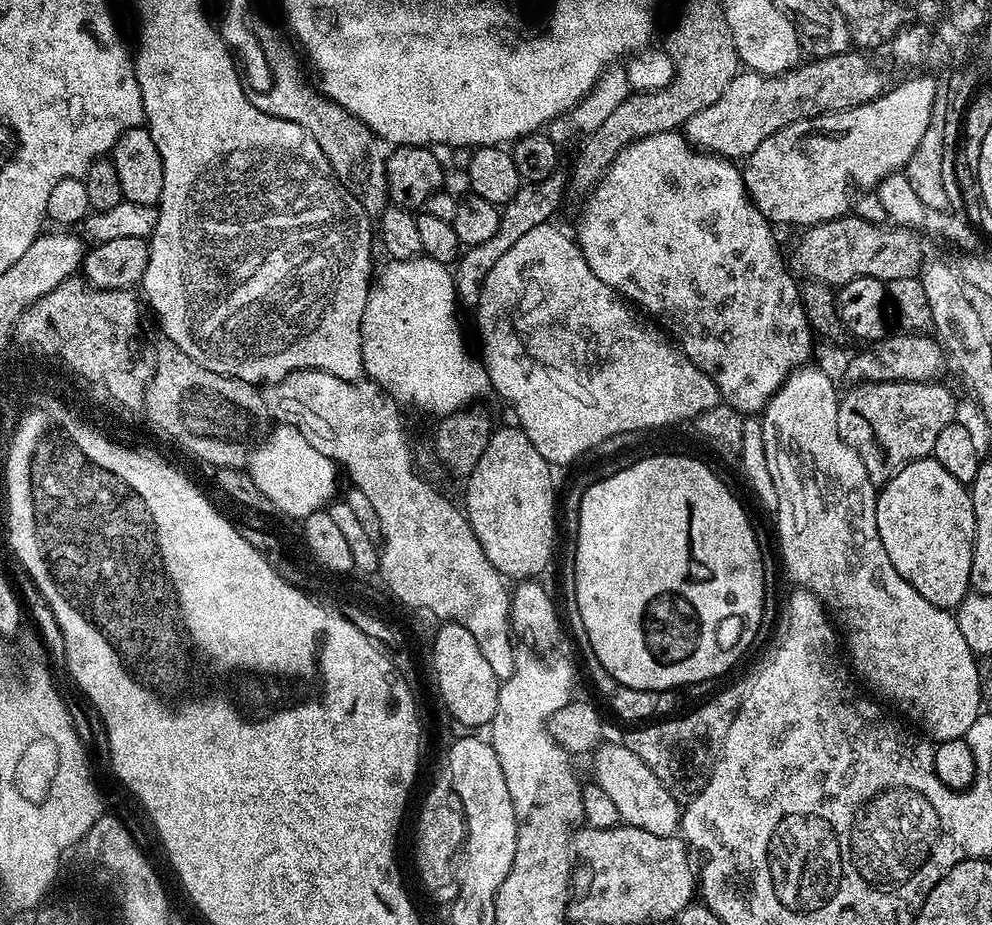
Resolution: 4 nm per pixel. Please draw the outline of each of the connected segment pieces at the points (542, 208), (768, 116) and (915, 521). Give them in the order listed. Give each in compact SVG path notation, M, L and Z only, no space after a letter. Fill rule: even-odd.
M557 174L546 178L540 184L524 184L516 191L516 196L510 203L503 205L500 214L500 232L494 234L494 238L490 242L482 242L478 246L468 248L457 259L454 265L454 283L456 285L456 298L461 305L464 304L468 310L475 309L476 304L480 300L482 294L482 286L486 282L486 274L490 274L490 270L494 270L498 258L502 258L502 254L506 254L506 250L510 250L510 246L514 246L514 242L518 242L518 238L522 238L522 234L526 234L529 230L534 230L534 226L542 226L549 223L556 212L556 207L560 204L560 199L564 196L564 188L566 192L566 180L563 175Z
M820 58L817 60L812 60L810 64L803 63L801 66L795 68L792 71L788 71L785 74L781 74L780 76L764 76L755 71L744 70L736 74L736 76L731 80L729 86L727 86L726 90L723 91L721 98L718 98L718 101L714 102L714 105L706 107L705 110L699 111L698 114L692 115L691 118L688 119L687 123L684 127L684 137L686 141L697 151L707 152L709 155L717 155L723 156L724 159L731 160L739 160L738 158L745 159L752 155L754 150L758 148L766 140L766 138L770 138L771 134L776 133L778 130L782 128L786 128L795 121L808 119L811 116L824 115L827 112L844 112L848 111L852 108L856 108L859 105L864 105L863 100L840 100L840 98L836 98L832 92L830 92L830 88L828 88L828 76L822 76L820 74L820 70L822 70L822 66L826 66L826 61L824 58Z
M912 460L879 489L876 521L882 546L894 562L894 570L939 608L959 608L970 589L970 562L974 538L974 506L971 491L958 482L938 461Z

